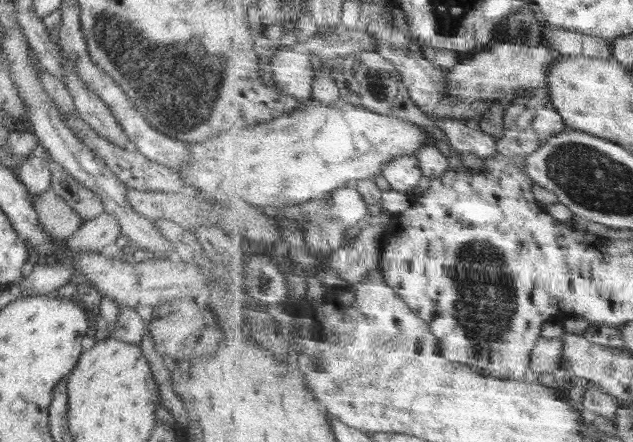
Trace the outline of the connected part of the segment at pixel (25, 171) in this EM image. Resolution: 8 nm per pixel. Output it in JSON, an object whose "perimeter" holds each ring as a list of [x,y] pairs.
{"perimeter":[[[38,143],[29,158],[18,169],[19,180],[31,197],[51,189],[50,153]]]}

